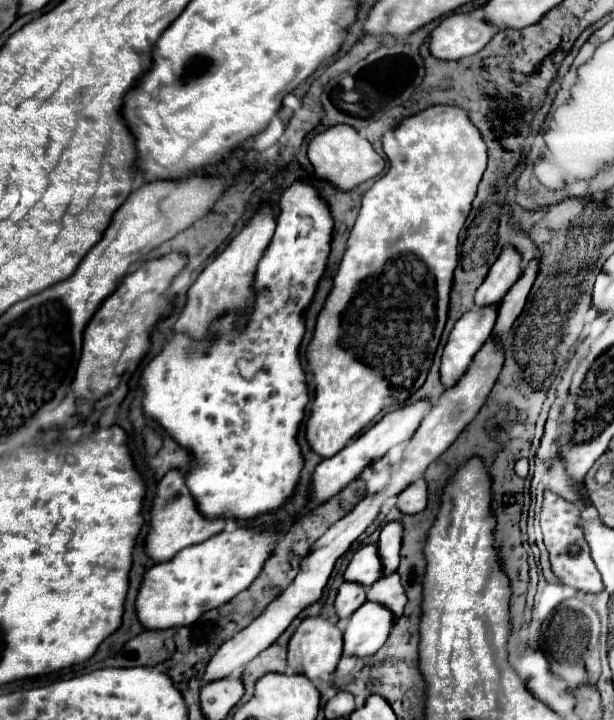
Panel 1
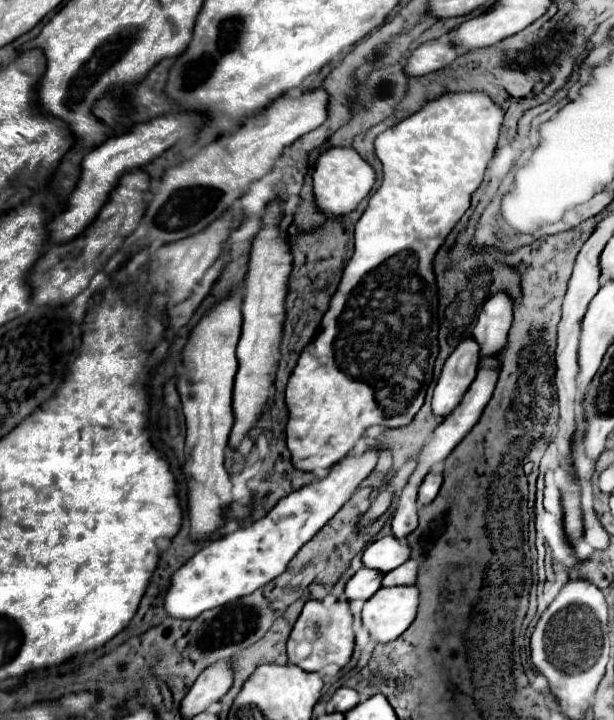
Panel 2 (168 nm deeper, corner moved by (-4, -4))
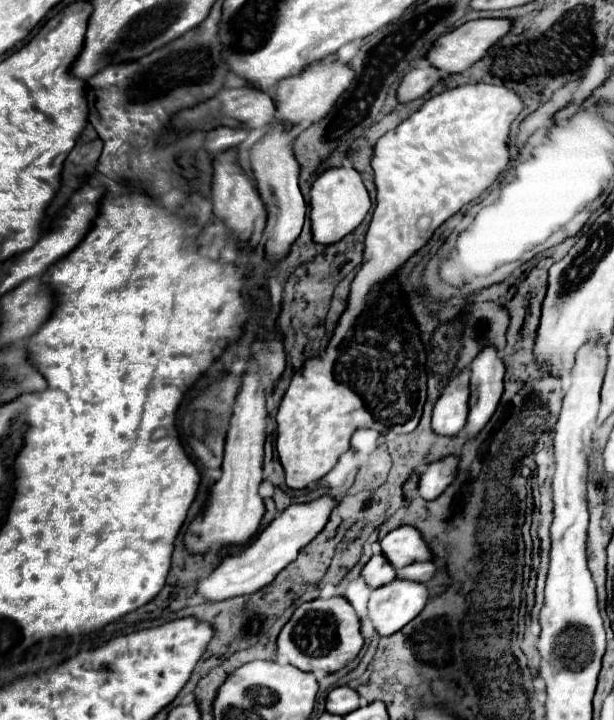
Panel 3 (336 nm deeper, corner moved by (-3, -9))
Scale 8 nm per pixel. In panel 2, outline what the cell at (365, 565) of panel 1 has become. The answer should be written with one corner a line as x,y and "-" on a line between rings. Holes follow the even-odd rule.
385,536
369,544
363,552
363,566
387,574
389,570
401,566
409,558
409,546
399,542
395,536

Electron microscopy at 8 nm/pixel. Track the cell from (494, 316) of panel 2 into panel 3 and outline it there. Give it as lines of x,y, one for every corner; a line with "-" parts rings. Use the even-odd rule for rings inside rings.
488,347
472,361
470,377
470,413
466,421
466,439
478,435
494,415
504,379
504,363
498,353

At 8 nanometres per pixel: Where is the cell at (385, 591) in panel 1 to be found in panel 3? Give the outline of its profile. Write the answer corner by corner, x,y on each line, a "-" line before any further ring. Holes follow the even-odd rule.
424,561
424,563
412,563
406,565
404,569
398,571
400,579
412,579
418,583
426,583
428,579
432,579
432,575
436,573
436,565
432,561

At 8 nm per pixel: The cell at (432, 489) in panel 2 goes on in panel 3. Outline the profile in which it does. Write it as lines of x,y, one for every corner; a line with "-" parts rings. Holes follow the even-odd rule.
448,455
448,457
442,457
440,461
426,465
426,469
418,479
418,495
424,499
440,497
448,487
448,483
456,479
458,459
460,459
458,455

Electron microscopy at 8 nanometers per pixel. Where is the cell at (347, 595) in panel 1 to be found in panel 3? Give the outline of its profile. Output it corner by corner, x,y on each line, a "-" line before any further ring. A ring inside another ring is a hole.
382,553
372,555
372,559
364,565
362,569
362,577
366,579
366,583
370,583
372,587
382,587
384,583
392,581
396,577
396,569
388,563
388,559
384,559

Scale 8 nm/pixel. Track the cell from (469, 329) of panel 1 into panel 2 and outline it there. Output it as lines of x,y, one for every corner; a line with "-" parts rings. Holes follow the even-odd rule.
473,336
463,338
453,354
447,358
439,382
433,392
433,412
447,416
463,398
467,388
477,376
481,346
473,342

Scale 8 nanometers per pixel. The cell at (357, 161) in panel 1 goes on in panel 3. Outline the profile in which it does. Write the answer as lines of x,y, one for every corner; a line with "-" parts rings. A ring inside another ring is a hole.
334,167
322,173
310,189
310,221
312,221
312,239
320,245
338,243
342,237
352,233
368,215
372,203
368,197
368,191
352,167

